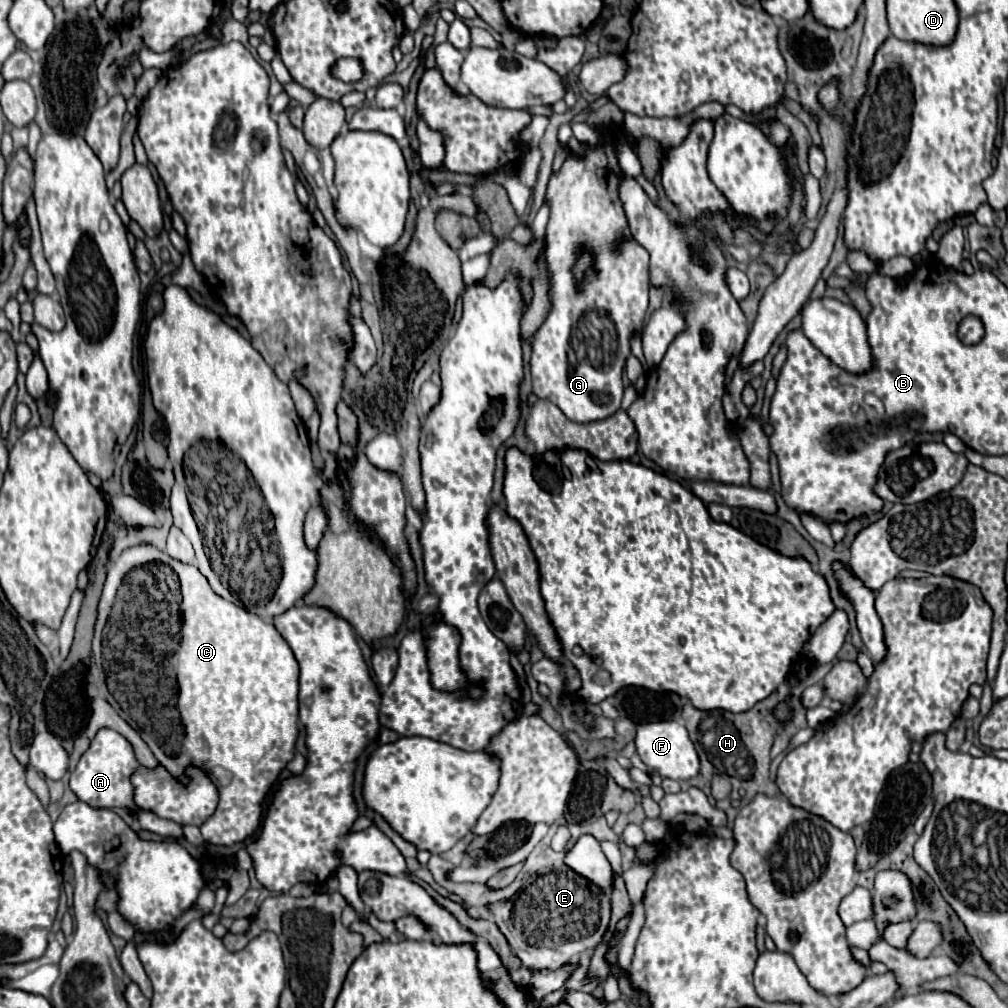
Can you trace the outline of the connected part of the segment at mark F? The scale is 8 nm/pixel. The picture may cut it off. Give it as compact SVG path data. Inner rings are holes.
M659 721L659 723L639 725L635 745L637 745L637 753L639 753L641 761L649 769L657 771L661 777L681 781L681 779L691 779L699 773L701 763L699 763L699 755L695 751L695 745L689 739L687 729L677 721Z

